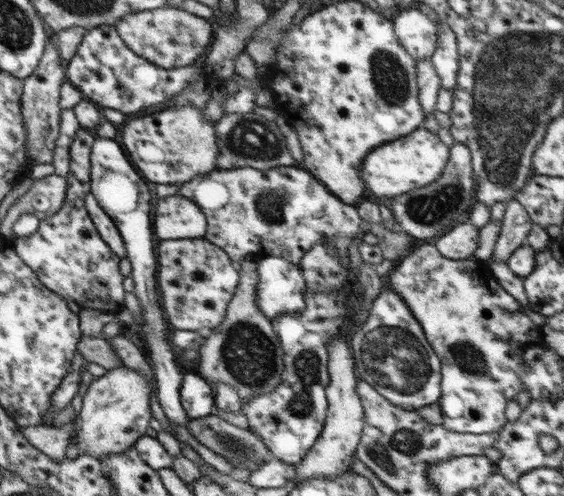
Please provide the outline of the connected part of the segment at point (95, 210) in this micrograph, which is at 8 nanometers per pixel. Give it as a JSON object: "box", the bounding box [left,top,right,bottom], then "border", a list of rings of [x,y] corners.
{"box":[86,192,129,257],"border":[[[89,192],[86,196],[86,209],[93,217],[98,233],[110,245],[111,250],[119,257],[129,257],[126,250],[125,240],[122,238],[121,231],[113,219],[99,206],[97,199]]]}

